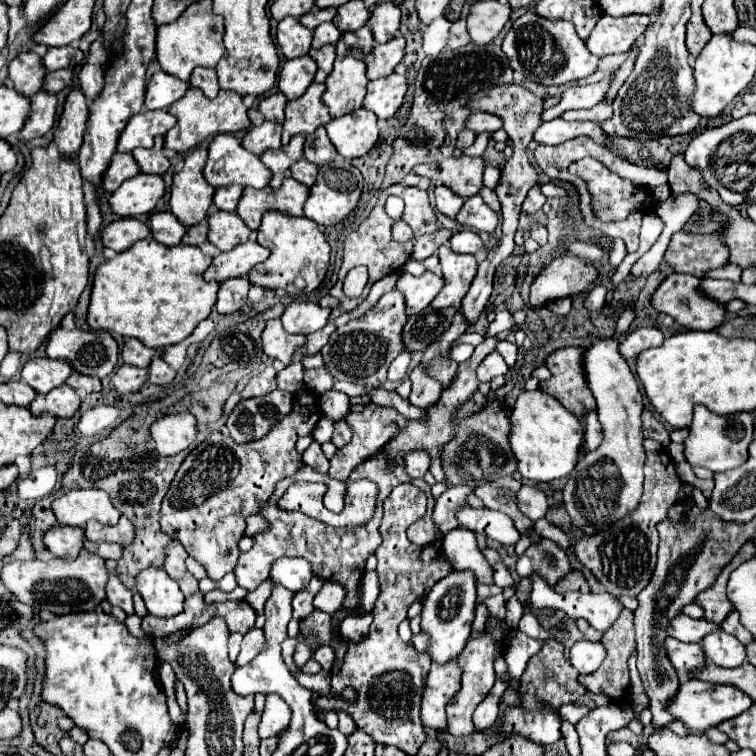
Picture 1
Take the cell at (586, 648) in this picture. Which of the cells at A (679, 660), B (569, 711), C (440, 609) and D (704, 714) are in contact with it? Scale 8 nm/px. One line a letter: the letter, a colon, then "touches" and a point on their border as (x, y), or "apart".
A: apart
B: apart
C: apart
D: apart

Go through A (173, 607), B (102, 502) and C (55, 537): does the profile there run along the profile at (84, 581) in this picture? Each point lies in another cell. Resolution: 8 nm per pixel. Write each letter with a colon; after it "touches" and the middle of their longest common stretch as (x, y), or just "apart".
A: apart
B: apart
C: touches (69, 559)

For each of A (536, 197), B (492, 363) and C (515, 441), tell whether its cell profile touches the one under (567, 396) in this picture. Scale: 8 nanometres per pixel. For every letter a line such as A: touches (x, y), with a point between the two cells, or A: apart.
A: apart
B: apart
C: touches (563, 406)

